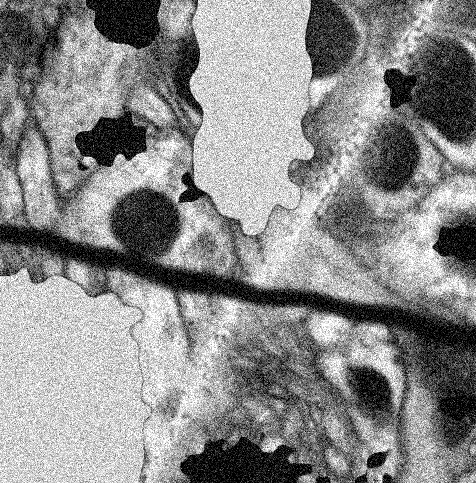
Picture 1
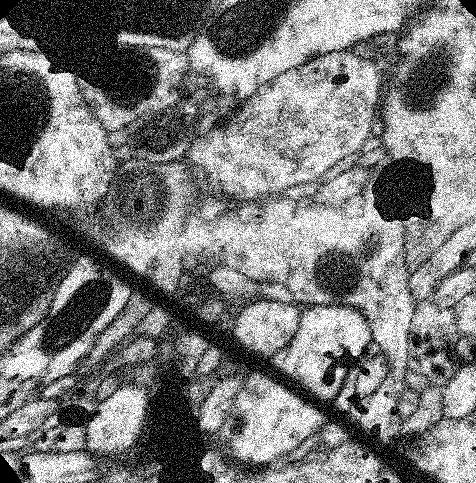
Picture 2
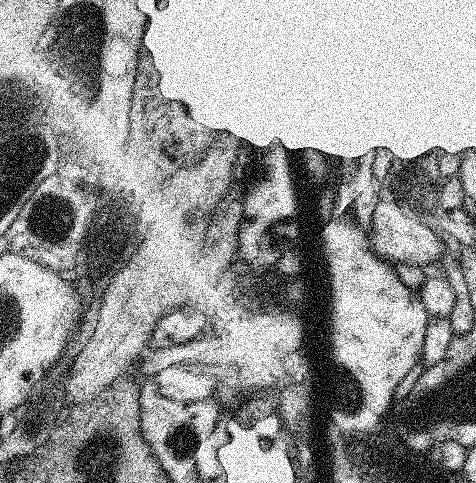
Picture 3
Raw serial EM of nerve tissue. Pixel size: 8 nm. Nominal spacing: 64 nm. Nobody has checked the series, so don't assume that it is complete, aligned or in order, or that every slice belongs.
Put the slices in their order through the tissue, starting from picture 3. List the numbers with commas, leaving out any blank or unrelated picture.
3, 1, 2

